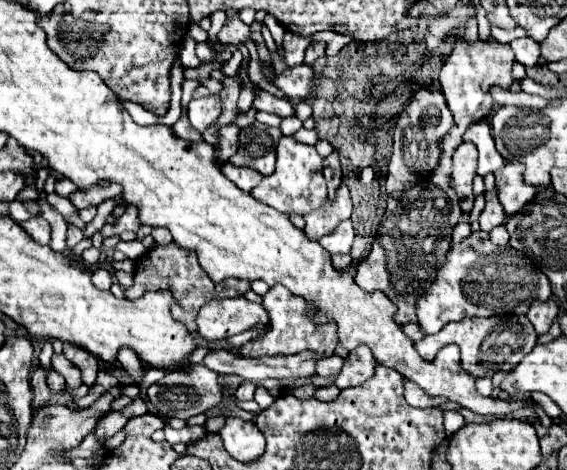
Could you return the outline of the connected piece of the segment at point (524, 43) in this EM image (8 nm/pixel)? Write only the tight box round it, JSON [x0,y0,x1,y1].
[511,38,541,66]

